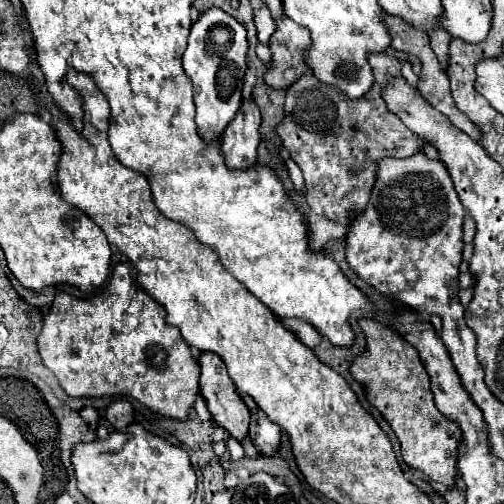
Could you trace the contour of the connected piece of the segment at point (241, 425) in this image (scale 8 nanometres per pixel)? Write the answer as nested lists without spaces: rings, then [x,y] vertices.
[[[201,353],[199,365],[201,365],[201,379],[199,379],[201,395],[207,401],[207,409],[209,409],[211,417],[213,417],[213,421],[219,427],[223,427],[225,431],[229,431],[229,435],[233,439],[243,441],[249,435],[249,419],[251,419],[251,413],[249,413],[247,405],[243,403],[237,387],[233,385],[231,377],[229,377],[229,373],[225,369],[225,363],[215,353]]]

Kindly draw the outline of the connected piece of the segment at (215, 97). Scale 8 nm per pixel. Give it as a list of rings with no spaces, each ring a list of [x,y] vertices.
[[[209,7],[191,27],[189,45],[183,53],[183,69],[193,83],[197,105],[197,127],[203,137],[219,139],[227,123],[235,117],[241,103],[243,75],[247,69],[247,33],[245,27],[221,7]]]

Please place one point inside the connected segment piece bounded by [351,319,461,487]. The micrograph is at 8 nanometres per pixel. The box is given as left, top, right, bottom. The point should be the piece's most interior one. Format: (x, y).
(396, 383)

